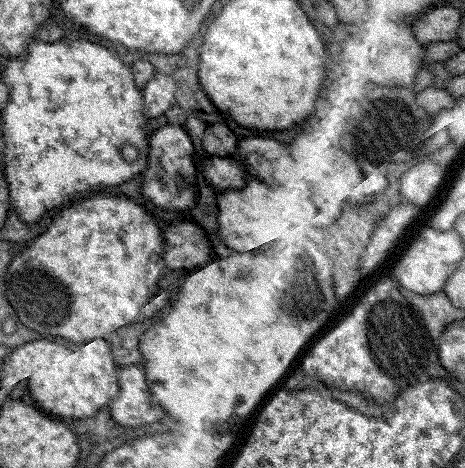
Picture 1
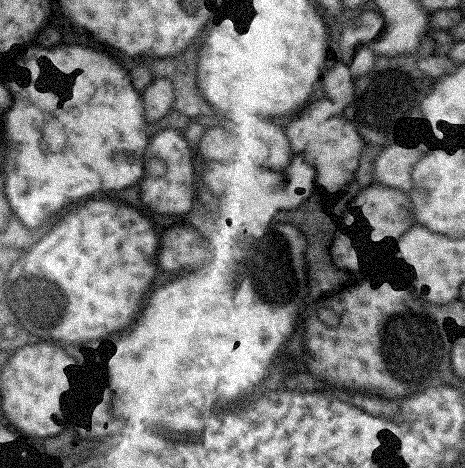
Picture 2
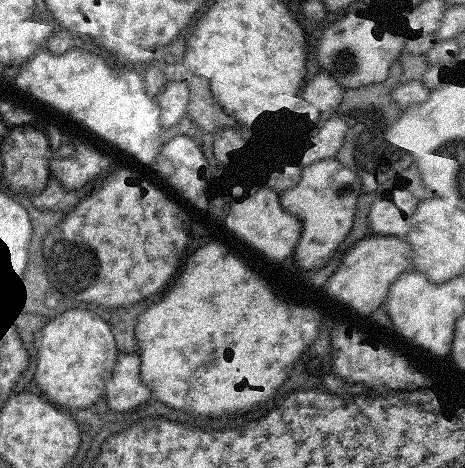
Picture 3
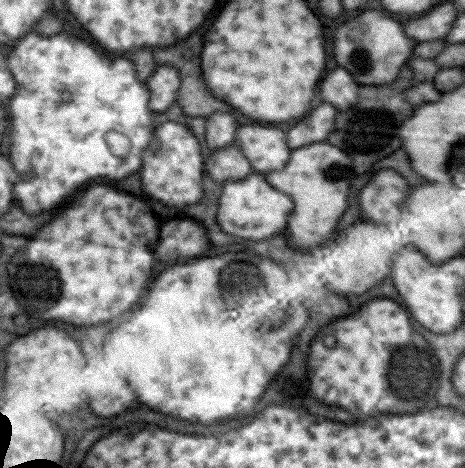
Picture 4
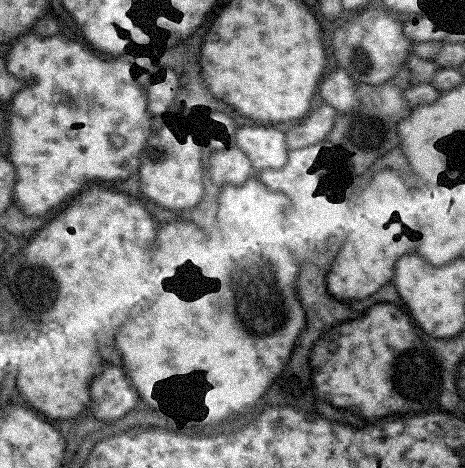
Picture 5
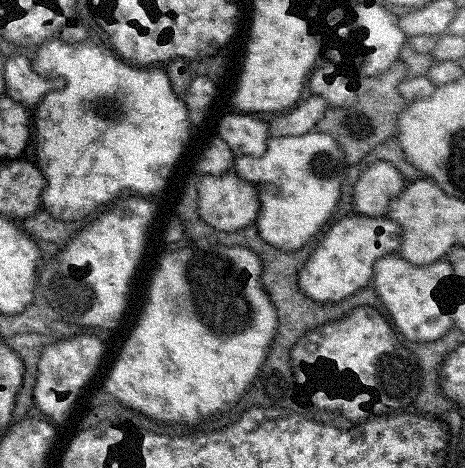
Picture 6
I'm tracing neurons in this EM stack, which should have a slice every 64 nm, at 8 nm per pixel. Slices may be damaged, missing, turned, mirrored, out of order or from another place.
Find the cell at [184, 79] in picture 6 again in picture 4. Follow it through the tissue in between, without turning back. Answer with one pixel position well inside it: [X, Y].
[144, 63]

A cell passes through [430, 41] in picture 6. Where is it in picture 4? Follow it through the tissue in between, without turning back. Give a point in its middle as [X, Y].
[427, 51]

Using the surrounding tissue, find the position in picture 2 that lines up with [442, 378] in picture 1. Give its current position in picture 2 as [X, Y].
[452, 382]

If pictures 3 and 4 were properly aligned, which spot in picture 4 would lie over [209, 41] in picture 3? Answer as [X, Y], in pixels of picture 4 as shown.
[227, 33]

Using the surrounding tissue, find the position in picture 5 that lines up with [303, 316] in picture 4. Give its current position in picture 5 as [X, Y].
[306, 319]

